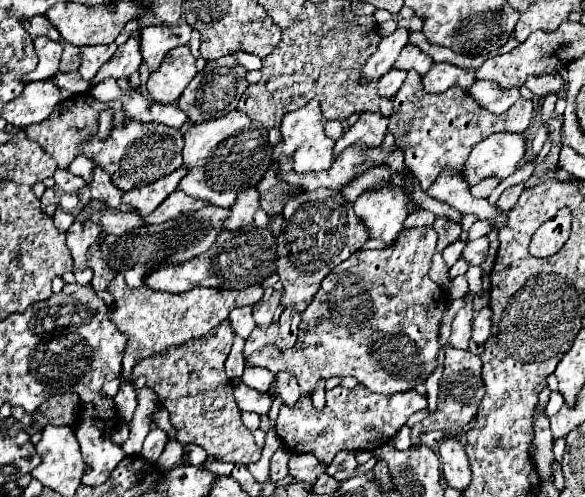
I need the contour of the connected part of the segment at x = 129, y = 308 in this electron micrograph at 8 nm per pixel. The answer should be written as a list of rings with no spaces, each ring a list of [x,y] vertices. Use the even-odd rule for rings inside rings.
[[[123,273],[109,283],[109,293],[113,295],[113,307],[109,319],[127,333],[129,345],[125,347],[123,355],[123,369],[121,375],[133,383],[133,367],[141,361],[151,357],[153,353],[165,351],[173,345],[183,345],[189,339],[197,339],[225,321],[235,307],[255,305],[263,297],[263,287],[247,287],[243,291],[227,291],[227,289],[191,289],[185,293],[167,293],[167,291],[153,291],[149,287],[129,287],[125,283]]]

